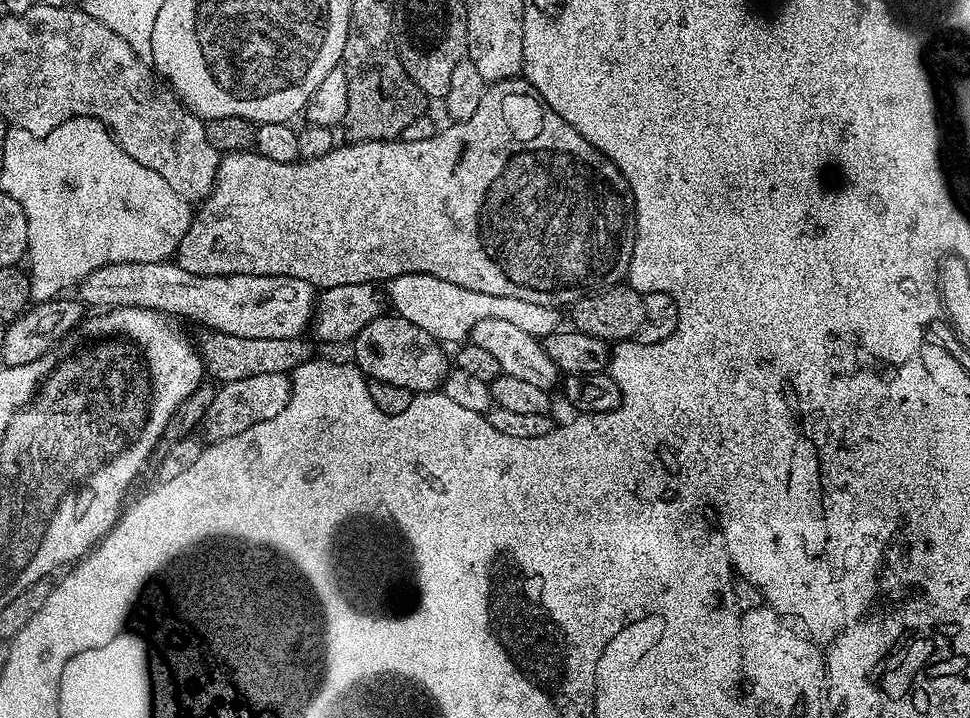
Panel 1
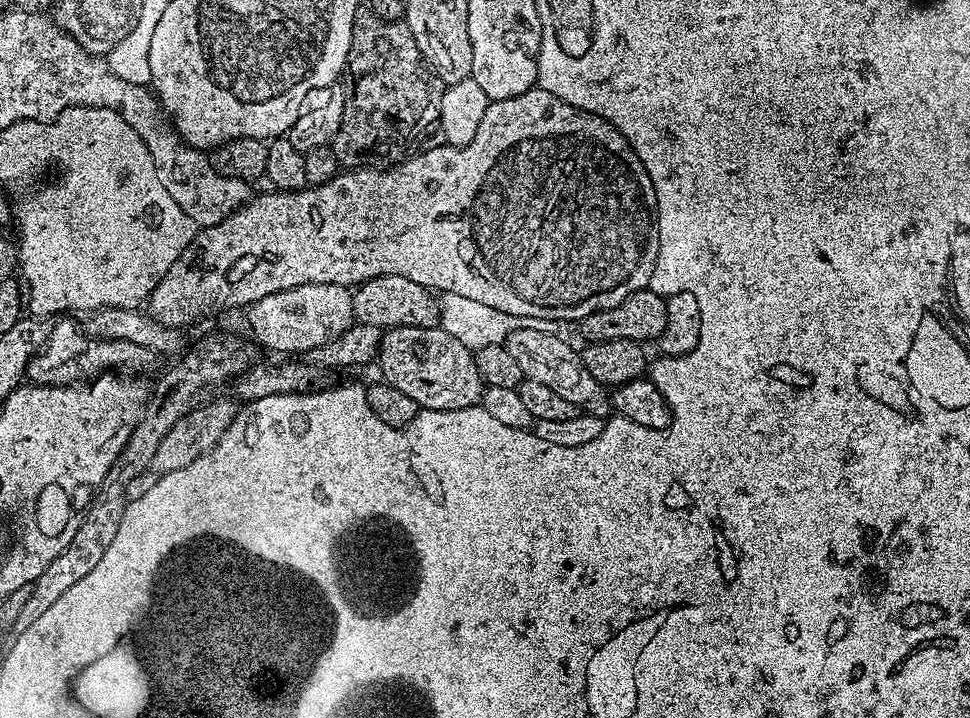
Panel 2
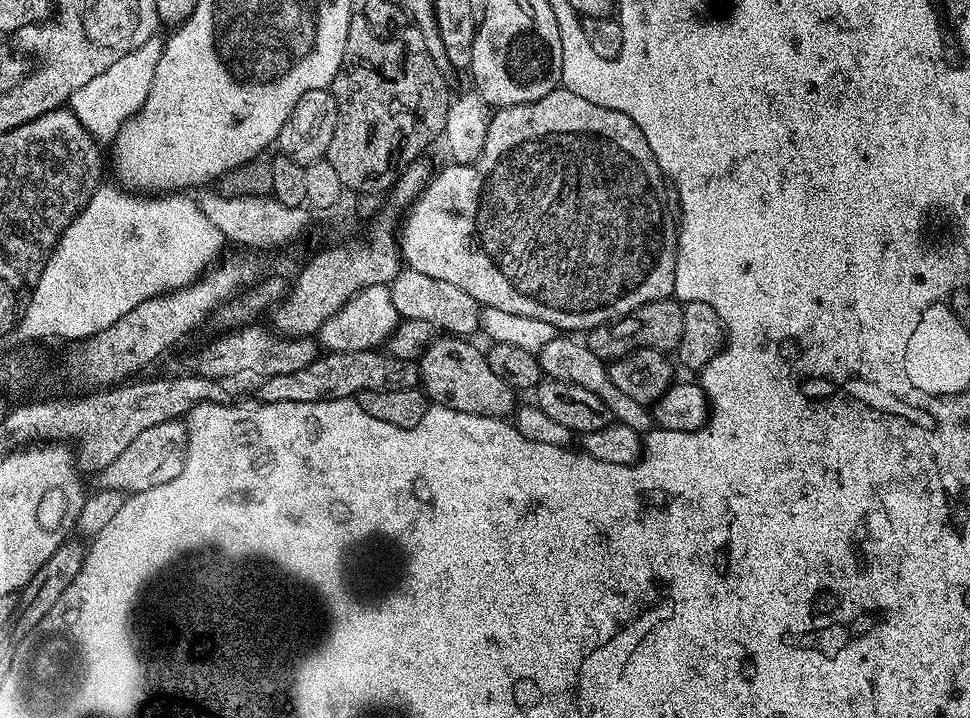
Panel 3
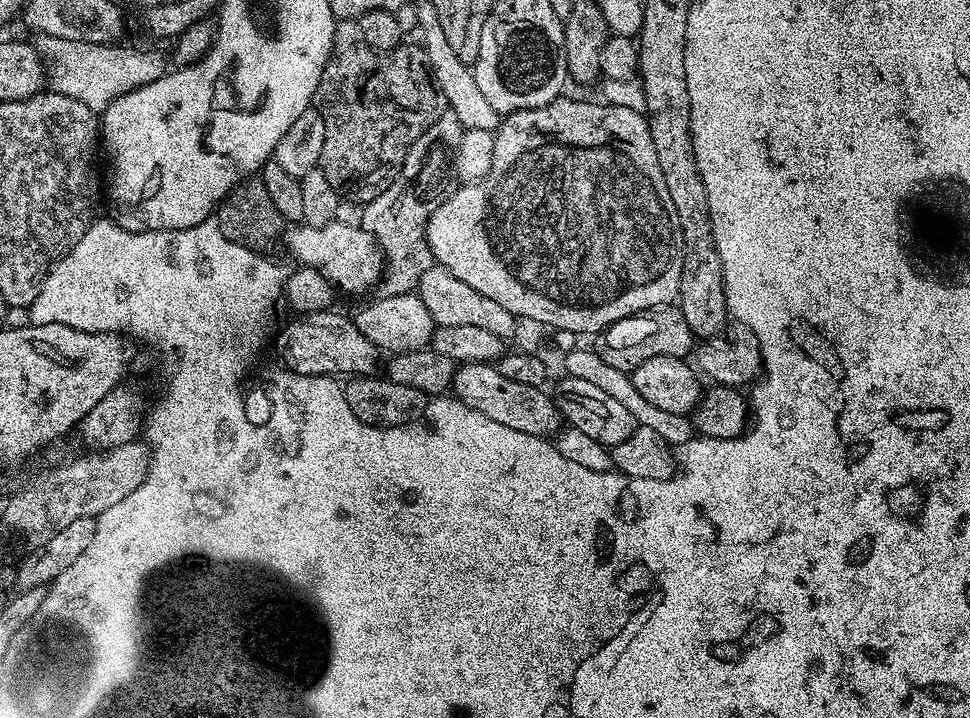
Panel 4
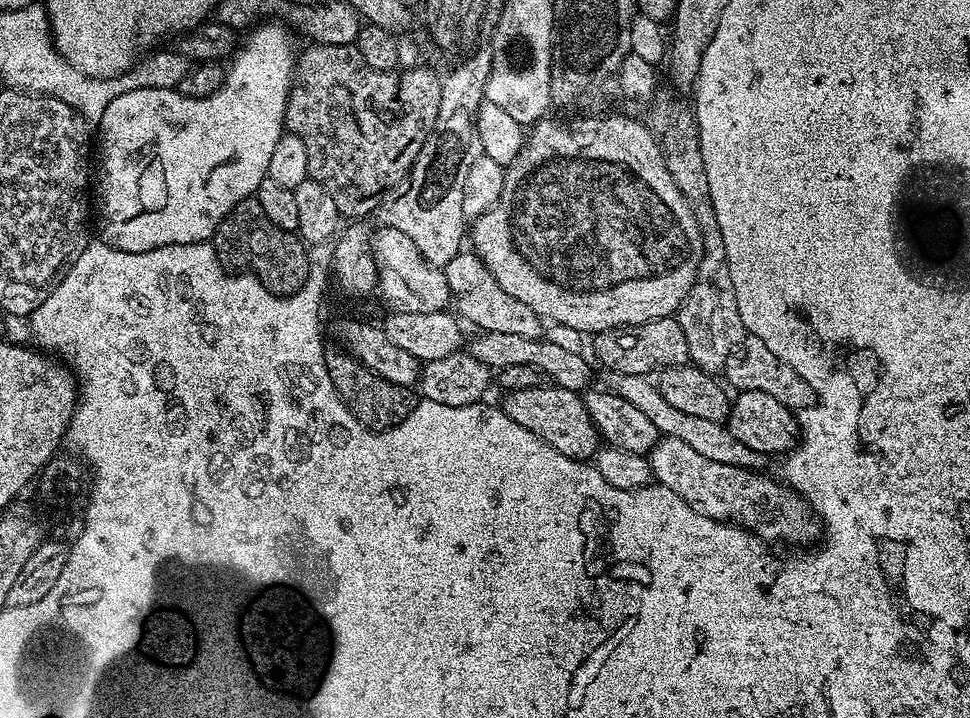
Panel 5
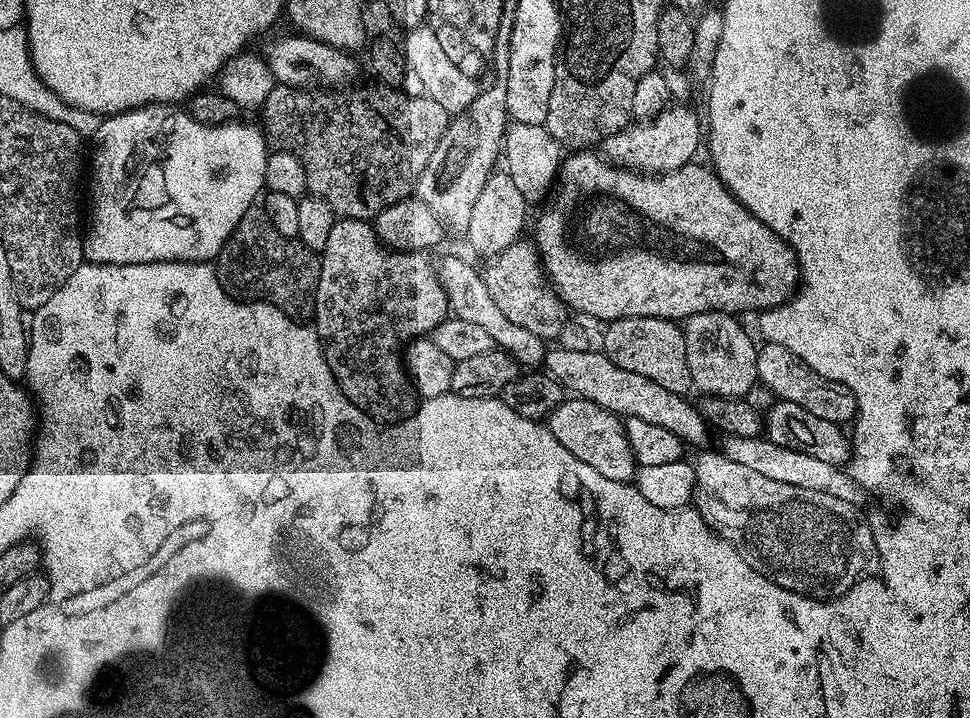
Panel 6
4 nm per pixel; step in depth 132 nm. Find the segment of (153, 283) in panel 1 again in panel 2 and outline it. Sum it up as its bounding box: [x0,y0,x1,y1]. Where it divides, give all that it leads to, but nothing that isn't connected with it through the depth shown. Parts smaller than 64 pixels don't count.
[243,284,354,354]

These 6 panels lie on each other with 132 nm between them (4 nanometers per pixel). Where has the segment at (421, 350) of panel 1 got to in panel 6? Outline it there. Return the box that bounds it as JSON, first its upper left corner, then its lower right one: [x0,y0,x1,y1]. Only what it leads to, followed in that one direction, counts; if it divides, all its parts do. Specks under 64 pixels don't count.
[546,398,638,484]

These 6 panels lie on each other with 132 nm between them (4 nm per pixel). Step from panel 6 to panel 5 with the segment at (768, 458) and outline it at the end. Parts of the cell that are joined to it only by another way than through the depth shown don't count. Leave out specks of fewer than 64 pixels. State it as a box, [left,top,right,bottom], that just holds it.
[606,372,765,469]

